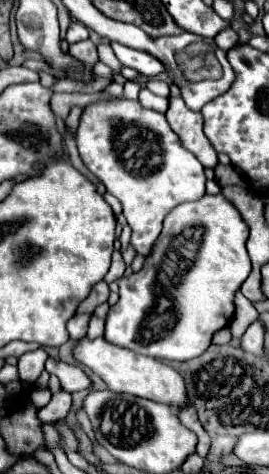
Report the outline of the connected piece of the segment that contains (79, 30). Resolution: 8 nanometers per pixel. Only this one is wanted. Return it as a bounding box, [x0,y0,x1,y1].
[66,21,87,43]

